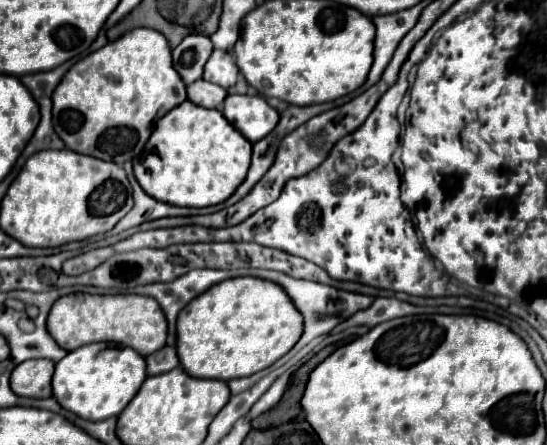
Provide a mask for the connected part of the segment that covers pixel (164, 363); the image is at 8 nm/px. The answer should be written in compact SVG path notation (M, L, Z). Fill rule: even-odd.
M163 347L157 353L151 353L145 359L145 363L147 363L147 375L149 377L161 375L161 373L167 373L167 371L179 367L179 359L177 359L175 347Z

